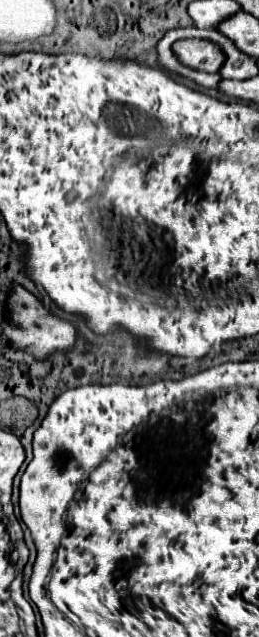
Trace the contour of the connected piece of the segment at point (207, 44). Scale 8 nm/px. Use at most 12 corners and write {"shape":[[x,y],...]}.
{"shape":[[183,39],[173,45],[187,67],[219,73],[225,53],[213,41]]}

